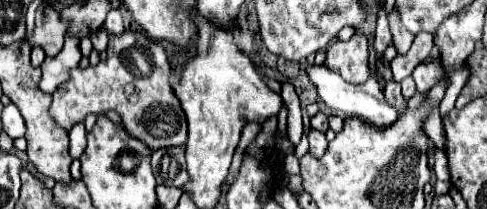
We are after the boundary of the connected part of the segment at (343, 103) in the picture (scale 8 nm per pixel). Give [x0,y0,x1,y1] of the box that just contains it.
[306,65,400,127]

